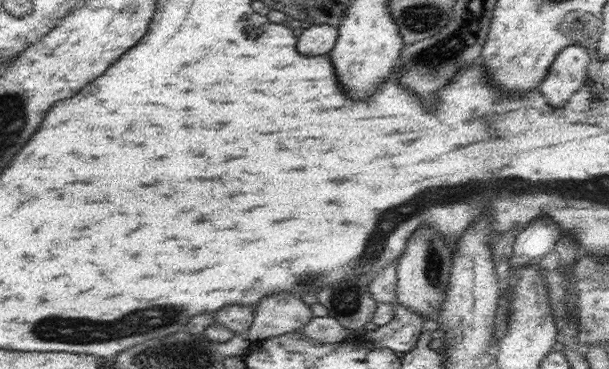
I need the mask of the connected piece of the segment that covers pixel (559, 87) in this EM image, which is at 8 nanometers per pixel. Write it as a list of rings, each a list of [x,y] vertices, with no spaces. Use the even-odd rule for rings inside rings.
[[[571,45],[557,54],[546,74],[547,78],[539,86],[551,106],[565,106],[577,88],[583,86],[583,80],[588,80],[588,68],[593,64],[588,51],[586,47]]]

